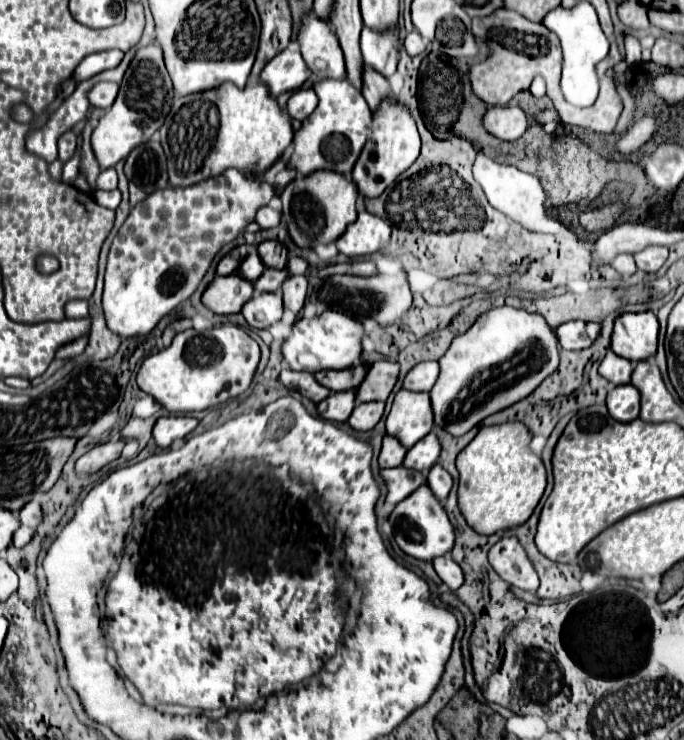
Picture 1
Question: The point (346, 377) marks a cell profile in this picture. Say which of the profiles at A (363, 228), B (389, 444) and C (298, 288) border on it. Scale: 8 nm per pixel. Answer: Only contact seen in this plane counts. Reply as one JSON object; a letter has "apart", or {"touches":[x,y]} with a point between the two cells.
{"A":"apart","B":"apart","C":"apart"}

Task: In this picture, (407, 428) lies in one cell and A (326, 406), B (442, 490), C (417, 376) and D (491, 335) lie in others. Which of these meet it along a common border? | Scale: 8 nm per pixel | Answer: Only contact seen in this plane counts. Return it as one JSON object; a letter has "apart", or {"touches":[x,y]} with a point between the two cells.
{"A":"apart","B":"apart","C":{"touches":[415,391]},"D":{"touches":[432,411]}}

